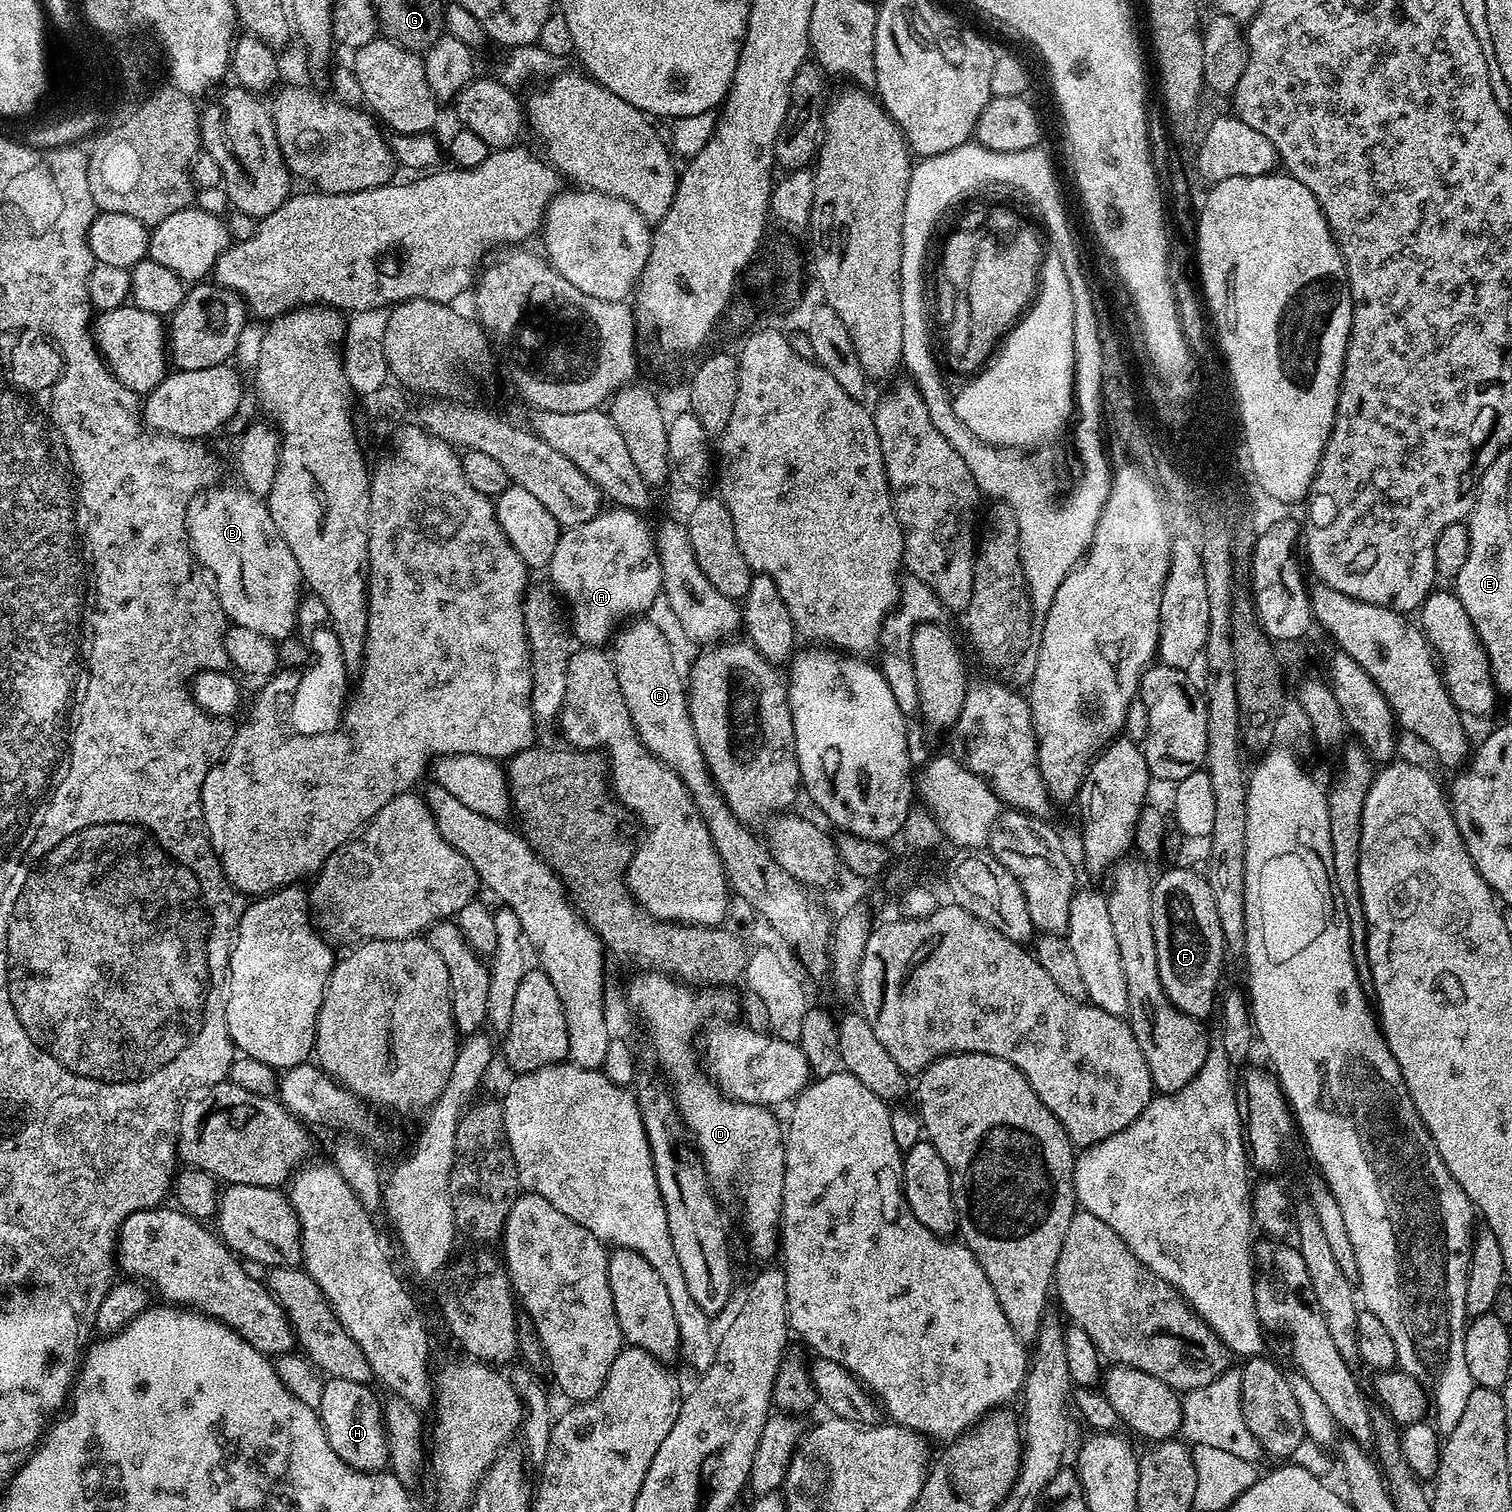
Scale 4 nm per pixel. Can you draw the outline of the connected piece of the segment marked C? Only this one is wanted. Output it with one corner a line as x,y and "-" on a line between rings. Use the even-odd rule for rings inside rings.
636,618
625,623
617,631
614,637
616,652
614,651
614,663
618,674
618,686
622,690
622,698
626,698
626,710
630,710
630,718
634,722
636,732
640,740
658,757
670,770
674,770
682,778
682,782
688,787
688,793
694,798
702,818
708,821
710,838
722,858
724,872
728,876
731,891
740,896
796,951
800,964
812,976
820,976
830,968
830,945
833,937
833,921
828,921
828,912
811,896
805,885
799,884
772,856
771,851
763,839
760,840
752,833
753,829
744,824
730,810
730,806
724,801
724,796
713,780
706,758
702,754
702,746
698,746
698,734
694,734
694,722
688,709
688,693
686,680
676,669
676,656
672,653
672,644
668,636
652,620
648,618

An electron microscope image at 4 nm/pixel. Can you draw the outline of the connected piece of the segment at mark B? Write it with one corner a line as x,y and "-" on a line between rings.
243,486
220,487
207,489
188,506
186,527
192,555
199,563
201,560
208,567
209,574
216,579
216,596
222,610
235,627
254,630
273,642
285,640
298,628
297,608
302,599
298,562
294,562
294,554
290,546
286,546
286,538
282,538
278,526
274,526
274,518
270,518
268,505
261,497
250,494

